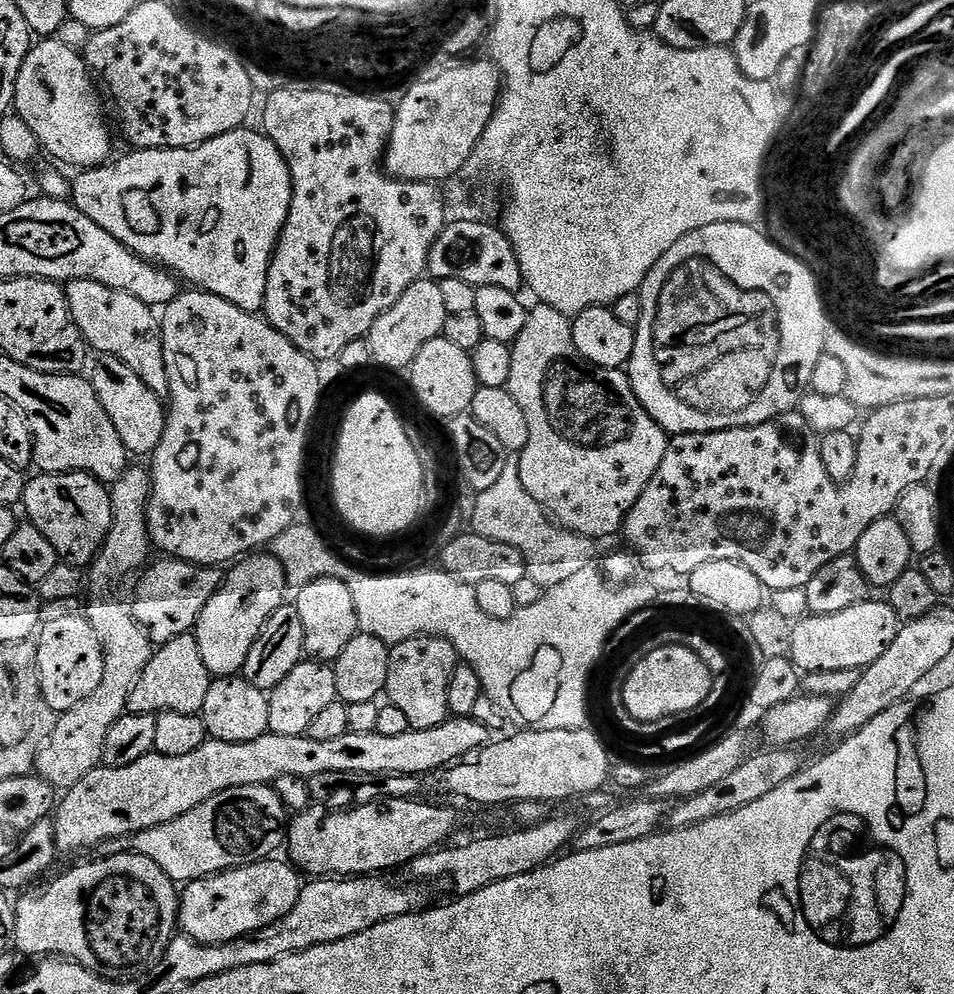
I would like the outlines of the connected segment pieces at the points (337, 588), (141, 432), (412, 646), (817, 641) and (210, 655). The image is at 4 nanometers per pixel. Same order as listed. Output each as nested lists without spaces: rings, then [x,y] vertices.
[[[323,576],[321,580],[310,582],[295,593],[294,606],[298,610],[298,618],[302,618],[304,631],[304,655],[310,660],[335,662],[350,646],[350,642],[360,632],[358,614],[354,606],[354,598],[346,582],[338,582],[338,578]]]
[[[100,356],[97,361],[96,365],[91,365],[92,389],[98,402],[102,402],[102,410],[106,410],[110,422],[114,422],[114,430],[118,430],[118,438],[122,438],[122,446],[126,446],[133,457],[151,457],[166,430],[168,414],[165,401],[156,396],[154,390],[142,382],[142,378],[138,378],[138,374],[134,374],[126,362],[113,356]]]
[[[419,636],[406,642],[391,645],[388,657],[387,703],[398,706],[410,721],[410,729],[430,730],[442,721],[449,719],[448,695],[450,694],[450,678],[454,678],[454,670],[458,657],[449,640],[437,636]]]
[[[884,598],[863,600],[861,604],[838,610],[838,614],[809,614],[792,625],[794,638],[790,642],[790,659],[801,673],[814,670],[863,670],[886,654],[901,623],[899,614]]]
[[[249,554],[239,562],[231,565],[230,571],[225,575],[223,584],[206,602],[206,610],[198,618],[194,635],[198,642],[198,650],[202,650],[202,662],[206,662],[206,670],[212,673],[213,677],[234,676],[244,671],[244,663],[254,646],[256,639],[260,637],[260,631],[266,626],[269,618],[276,613],[279,608],[285,607],[284,595],[290,592],[288,586],[288,575],[284,573],[284,568],[271,554]]]

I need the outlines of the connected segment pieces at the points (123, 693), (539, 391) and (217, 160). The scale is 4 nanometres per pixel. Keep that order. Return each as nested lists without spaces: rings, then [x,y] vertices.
[[[136,466],[128,467],[110,488],[112,525],[106,542],[100,547],[100,553],[90,565],[90,590],[92,586],[96,597],[86,604],[88,621],[90,626],[94,626],[94,634],[98,634],[104,651],[102,683],[98,685],[98,690],[94,690],[94,694],[90,694],[90,698],[86,698],[86,702],[57,715],[50,738],[36,755],[35,767],[38,774],[56,790],[74,787],[86,774],[101,767],[106,734],[110,734],[110,726],[114,726],[114,722],[118,722],[128,712],[130,694],[142,670],[146,670],[154,651],[152,639],[145,628],[132,617],[131,607],[112,596],[100,596],[115,580],[124,580],[131,572],[139,573],[149,563],[150,541],[146,510],[151,489],[149,469]]]
[[[548,304],[528,308],[526,326],[513,342],[508,392],[514,394],[530,426],[530,442],[518,454],[522,484],[560,528],[576,535],[601,538],[621,531],[628,511],[654,478],[670,436],[646,414],[624,368],[599,368],[578,354],[572,320]]]
[[[247,127],[235,128],[233,132],[222,134],[218,138],[206,141],[197,148],[183,148],[182,150],[139,150],[129,151],[129,156],[124,156],[121,160],[113,159],[107,165],[108,176],[103,176],[100,170],[84,170],[79,173],[77,180],[73,179],[70,184],[70,200],[75,204],[90,222],[98,222],[106,234],[114,234],[118,242],[122,242],[134,254],[138,254],[144,260],[148,260],[162,268],[167,268],[169,272],[175,274],[181,281],[195,286],[197,289],[214,294],[234,306],[238,310],[246,310],[253,314],[259,313],[264,306],[264,295],[266,294],[266,278],[268,277],[268,267],[272,264],[272,253],[275,252],[277,244],[280,243],[280,235],[284,229],[286,218],[290,214],[290,202],[292,201],[292,179],[287,162],[282,158],[278,146],[263,131],[248,132]]]

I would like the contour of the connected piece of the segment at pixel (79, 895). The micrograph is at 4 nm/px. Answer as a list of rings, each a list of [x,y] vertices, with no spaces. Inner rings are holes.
[[[137,852],[95,859],[62,873],[45,892],[37,896],[24,894],[15,901],[14,948],[35,958],[55,954],[102,976],[147,970],[162,958],[166,946],[177,935],[177,881]]]

